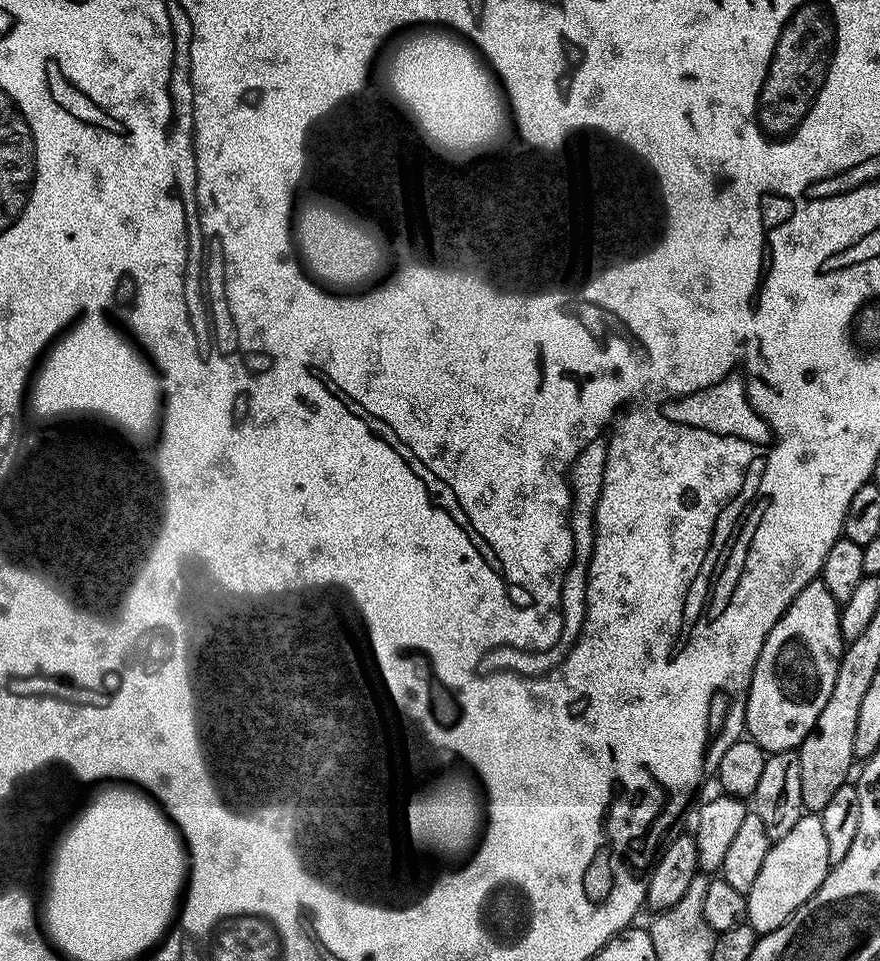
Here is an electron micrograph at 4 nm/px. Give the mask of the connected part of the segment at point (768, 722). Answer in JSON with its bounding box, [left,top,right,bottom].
[744,578,846,753]

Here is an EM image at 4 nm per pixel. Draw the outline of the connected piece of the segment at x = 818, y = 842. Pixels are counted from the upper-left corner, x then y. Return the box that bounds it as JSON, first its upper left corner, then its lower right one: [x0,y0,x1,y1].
[747,814,830,934]

